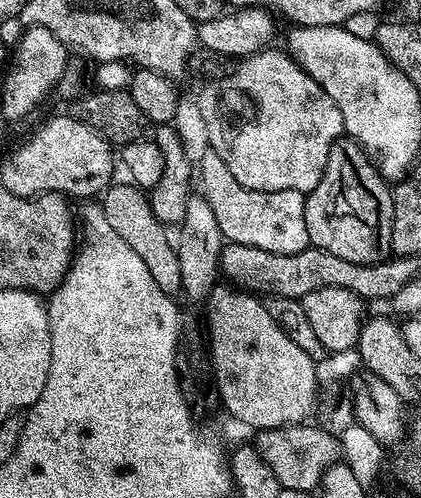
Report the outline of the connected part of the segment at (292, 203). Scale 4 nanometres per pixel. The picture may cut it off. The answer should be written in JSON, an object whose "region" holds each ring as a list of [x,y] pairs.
{"region":[[[203,149],[202,159],[196,162],[196,178],[202,181],[200,193],[203,198],[212,204],[212,212],[216,215],[216,224],[220,224],[220,232],[227,243],[235,242],[245,246],[264,248],[264,252],[280,252],[281,254],[295,254],[310,246],[308,236],[308,224],[304,220],[304,208],[306,207],[306,195],[295,190],[249,190],[244,188],[228,172],[228,164],[220,160],[220,156],[212,149]]]}

